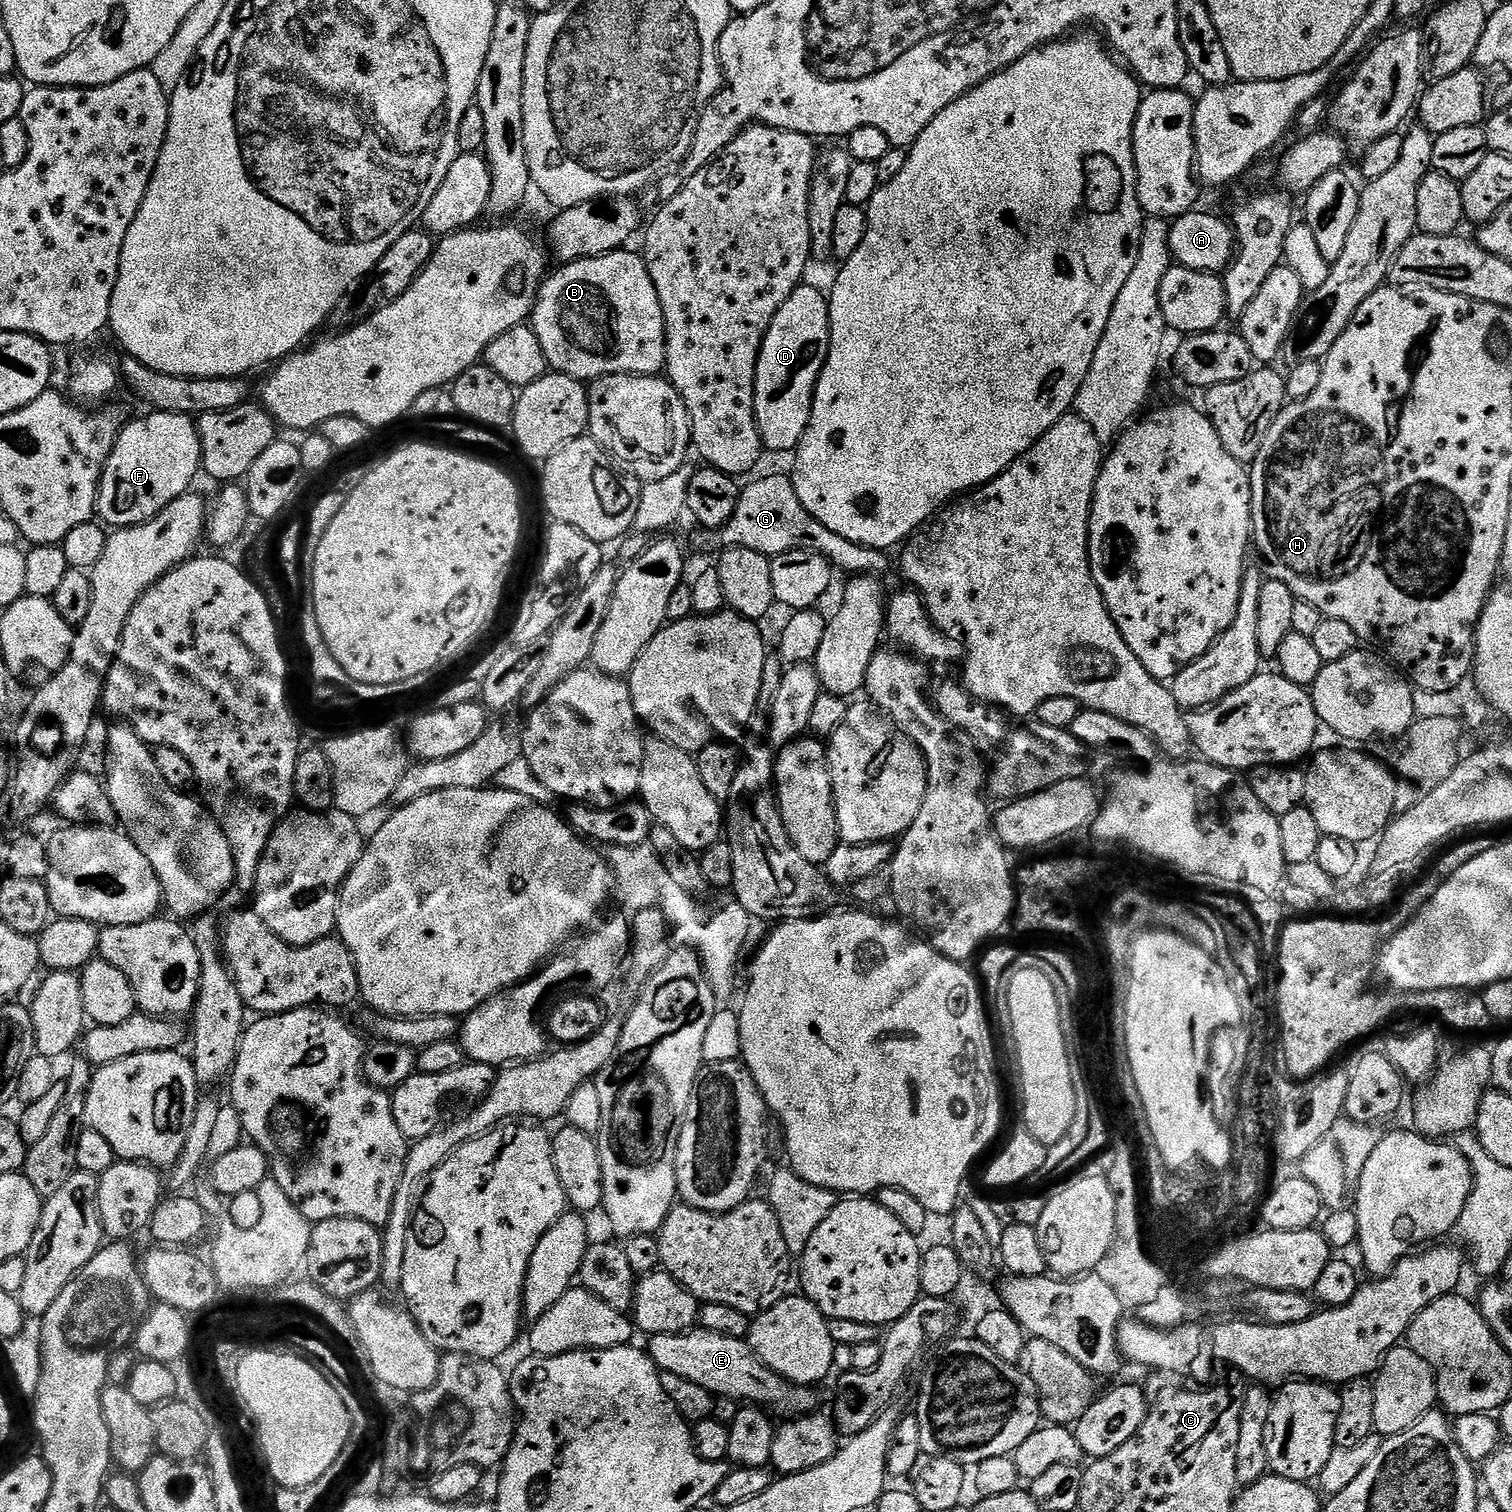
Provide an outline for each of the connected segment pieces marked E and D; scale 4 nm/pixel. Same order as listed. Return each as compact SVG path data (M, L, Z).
M697 1327L695 1330L678 1334L654 1336L647 1342L649 1344L646 1344L646 1351L661 1372L678 1374L678 1378L686 1378L686 1382L695 1382L697 1386L702 1386L712 1393L713 1397L747 1402L773 1413L781 1412L781 1417L784 1418L807 1416L808 1413L817 1411L817 1389L791 1384L778 1373L771 1372L756 1357L747 1339L726 1338L722 1334L714 1334L705 1328Z
M801 286L782 302L770 322L760 347L756 367L754 414L761 445L772 452L795 453L806 434L812 413L816 383L828 357L830 322L828 296L816 288Z

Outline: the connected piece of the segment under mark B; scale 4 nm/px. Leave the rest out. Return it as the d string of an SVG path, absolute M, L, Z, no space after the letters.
M617 250L608 252L604 256L591 256L581 260L569 260L559 265L557 272L549 271L545 275L540 291L536 293L536 304L532 307L530 327L532 333L538 338L542 346L542 354L546 354L549 369L573 376L581 382L599 380L601 376L617 376L630 374L631 376L655 376L665 371L664 359L666 358L666 330L662 318L662 304L658 302L658 290L654 290L654 282L644 265L644 257L639 251Z

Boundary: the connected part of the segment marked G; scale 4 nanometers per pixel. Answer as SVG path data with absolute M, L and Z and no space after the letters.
M791 475L764 476L753 484L744 484L740 489L738 504L734 514L715 533L716 540L724 548L745 548L766 557L777 556L795 548L805 548L826 557L833 569L840 568L847 574L871 574L883 577L888 568L887 551L871 548L865 544L855 544L822 526L802 506L792 485Z

